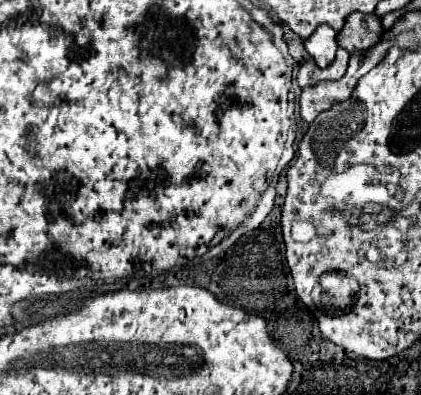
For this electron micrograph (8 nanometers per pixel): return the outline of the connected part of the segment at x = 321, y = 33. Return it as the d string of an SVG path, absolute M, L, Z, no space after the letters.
M319 25L319 27L315 29L315 33L303 41L307 53L315 59L315 63L317 63L319 67L327 67L327 65L335 59L335 51L337 51L335 35L337 35L337 33L335 33L333 27Z

